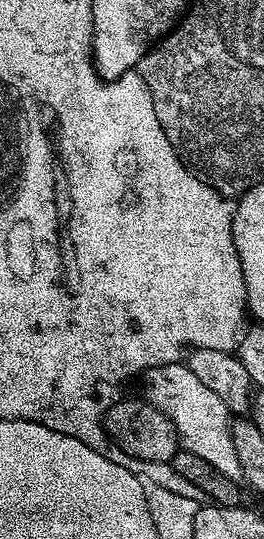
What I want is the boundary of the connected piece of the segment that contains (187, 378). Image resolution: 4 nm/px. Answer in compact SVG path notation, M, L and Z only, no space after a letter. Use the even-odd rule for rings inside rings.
M185 363L146 369L143 374L144 381L144 400L163 411L167 419L171 419L180 448L186 449L191 455L200 455L206 463L211 463L211 467L219 471L219 475L227 475L227 479L240 482L241 467L239 455L235 455L231 414L223 399L219 399L215 391L209 390Z

